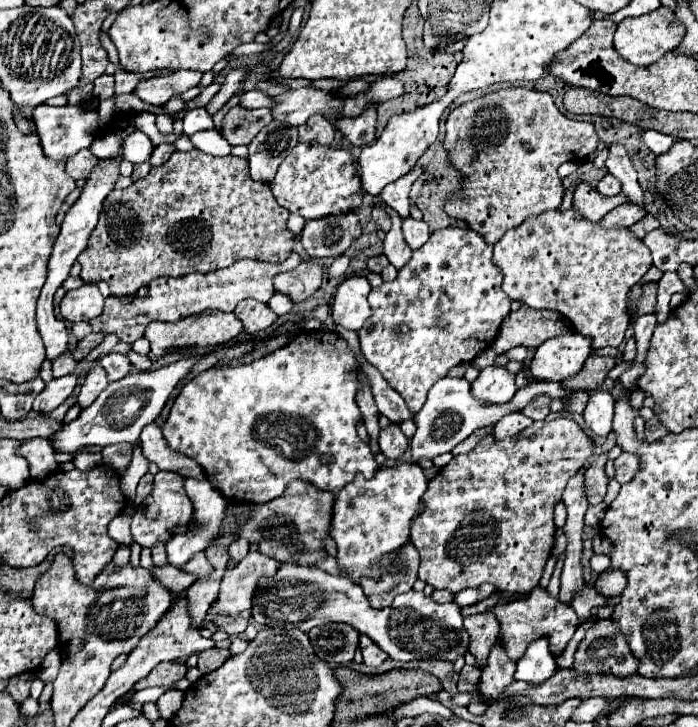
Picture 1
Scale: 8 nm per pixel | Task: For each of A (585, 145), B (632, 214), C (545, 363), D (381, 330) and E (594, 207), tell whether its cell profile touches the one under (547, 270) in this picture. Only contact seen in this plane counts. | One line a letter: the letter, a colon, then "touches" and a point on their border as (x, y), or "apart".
A: touches (523, 221)
B: touches (611, 228)
C: touches (584, 335)
D: touches (500, 273)
E: touches (583, 217)

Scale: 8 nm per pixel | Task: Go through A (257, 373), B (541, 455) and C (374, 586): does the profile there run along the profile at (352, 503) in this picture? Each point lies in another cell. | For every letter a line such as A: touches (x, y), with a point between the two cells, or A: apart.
A: touches (354, 478)
B: touches (417, 512)
C: touches (378, 563)

